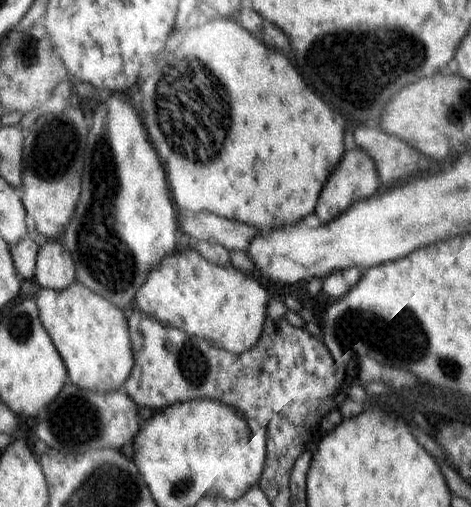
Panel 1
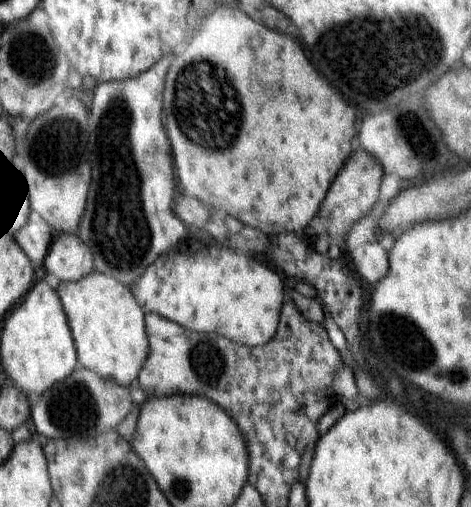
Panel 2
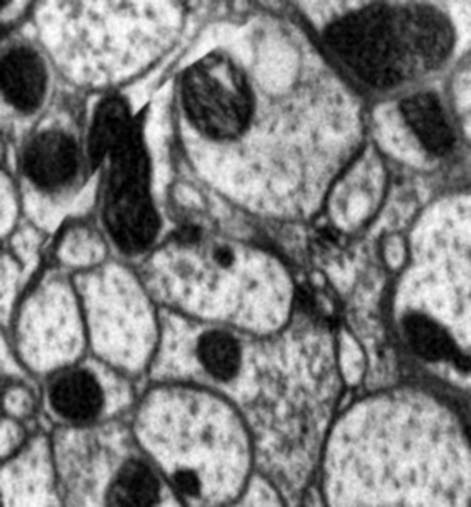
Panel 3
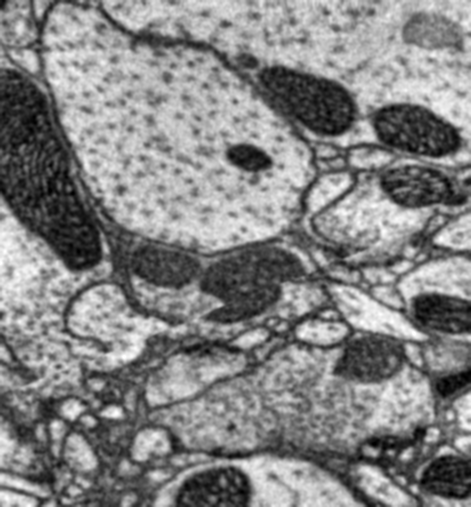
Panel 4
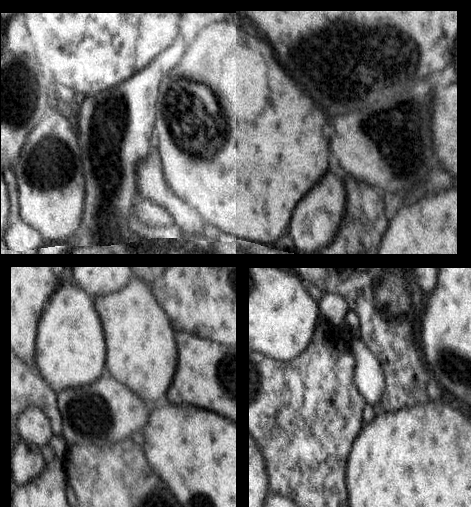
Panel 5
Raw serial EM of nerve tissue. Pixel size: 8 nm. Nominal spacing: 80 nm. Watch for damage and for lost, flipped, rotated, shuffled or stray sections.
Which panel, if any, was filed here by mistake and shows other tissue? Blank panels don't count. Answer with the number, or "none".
4

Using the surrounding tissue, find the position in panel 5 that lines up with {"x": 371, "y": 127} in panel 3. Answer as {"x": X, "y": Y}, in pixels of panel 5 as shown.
{"x": 334, "y": 146}

